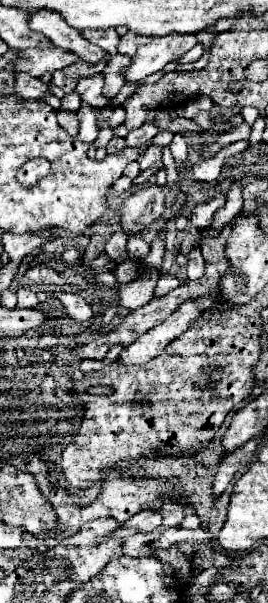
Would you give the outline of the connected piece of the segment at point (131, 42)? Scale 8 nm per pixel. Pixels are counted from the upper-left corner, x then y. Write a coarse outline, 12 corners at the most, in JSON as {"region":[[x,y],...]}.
{"region":[[128,30],[118,46],[120,54],[136,54],[150,42],[150,36],[140,36]]}

